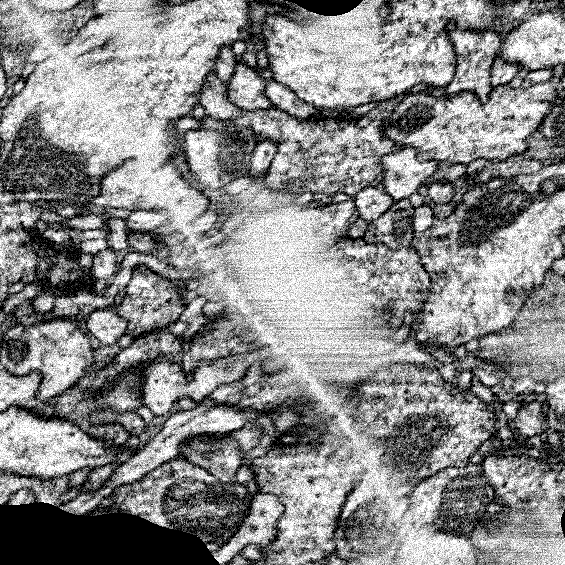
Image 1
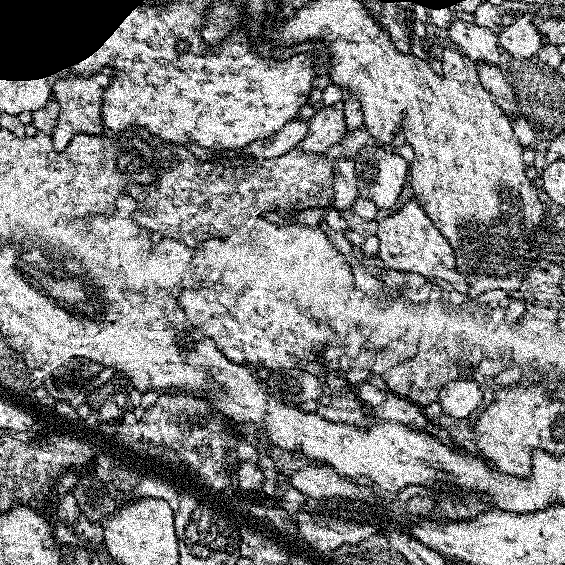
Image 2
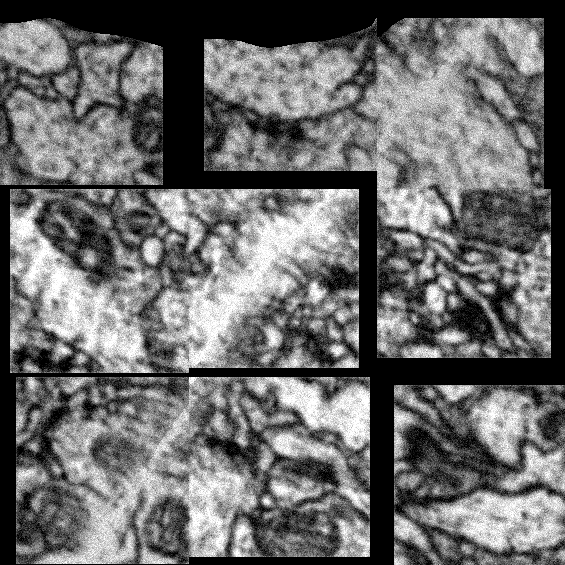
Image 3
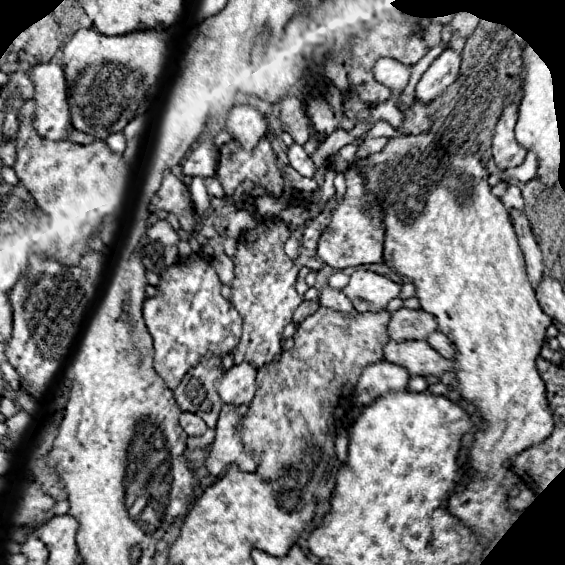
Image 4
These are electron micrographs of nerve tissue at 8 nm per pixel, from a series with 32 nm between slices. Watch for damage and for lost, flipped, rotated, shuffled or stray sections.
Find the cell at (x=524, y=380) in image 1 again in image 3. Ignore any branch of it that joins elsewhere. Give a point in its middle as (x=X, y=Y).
(x=33, y=385)

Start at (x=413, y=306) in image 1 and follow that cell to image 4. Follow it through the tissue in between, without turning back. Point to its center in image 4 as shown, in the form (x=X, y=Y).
(x=191, y=316)

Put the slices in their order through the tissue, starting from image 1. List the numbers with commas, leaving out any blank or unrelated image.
1, 3, 2, 4

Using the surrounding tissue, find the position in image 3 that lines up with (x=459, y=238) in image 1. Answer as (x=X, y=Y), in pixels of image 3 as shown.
(x=108, y=266)

